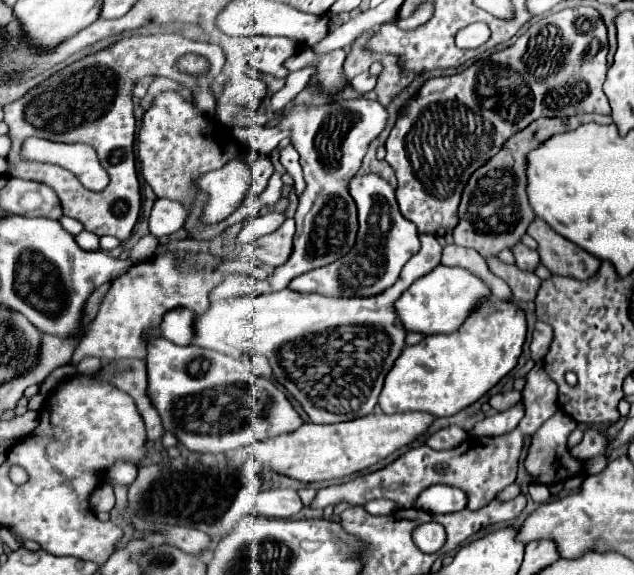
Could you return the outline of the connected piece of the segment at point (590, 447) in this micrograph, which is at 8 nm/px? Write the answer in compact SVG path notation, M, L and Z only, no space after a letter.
M587 428L583 440L575 448L571 448L571 454L579 460L589 460L589 458L607 454L607 446L609 446L609 438L605 430Z

